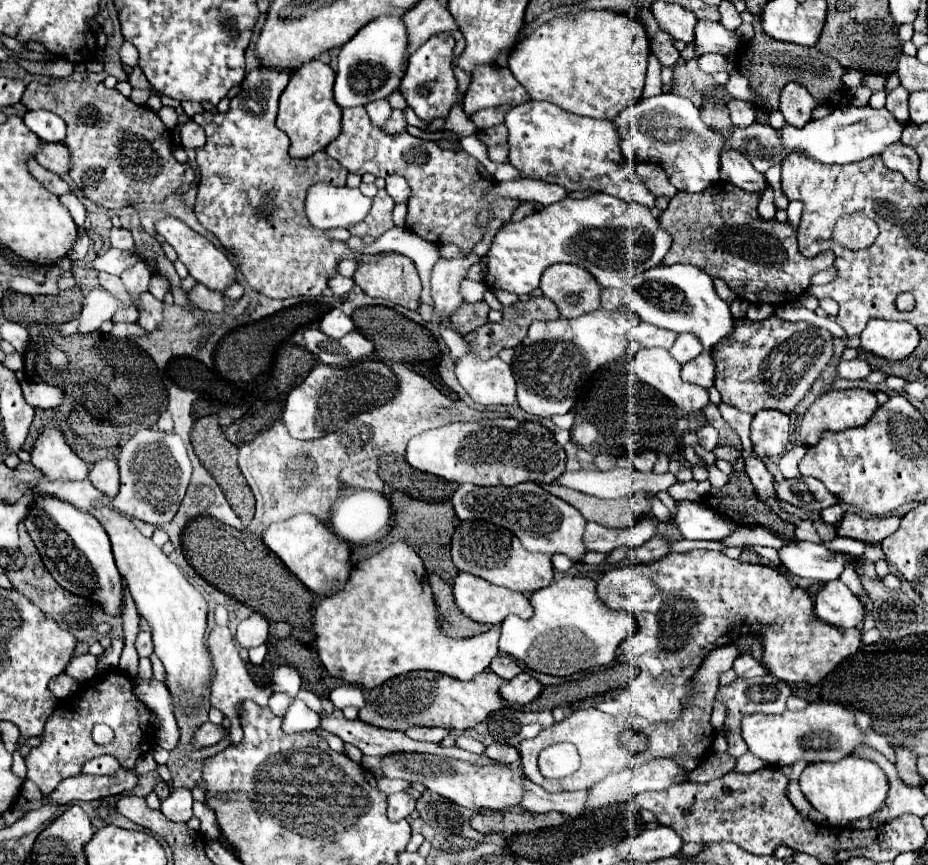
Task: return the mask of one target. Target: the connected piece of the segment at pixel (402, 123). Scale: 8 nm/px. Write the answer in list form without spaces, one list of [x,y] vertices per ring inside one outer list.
[[[392,110],[390,118],[384,122],[382,130],[384,130],[386,134],[400,134],[400,132],[404,132],[404,130],[406,130],[406,120],[404,120],[402,110]]]

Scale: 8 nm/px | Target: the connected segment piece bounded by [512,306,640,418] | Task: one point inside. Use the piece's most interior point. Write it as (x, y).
(548, 364)

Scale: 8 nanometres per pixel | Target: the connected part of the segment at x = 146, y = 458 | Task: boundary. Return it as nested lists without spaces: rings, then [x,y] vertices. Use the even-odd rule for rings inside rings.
[[[156,428],[138,430],[138,434],[134,434],[134,438],[130,438],[120,448],[118,466],[120,466],[120,492],[112,500],[112,504],[120,512],[126,512],[142,522],[154,526],[168,524],[176,514],[192,476],[190,458],[186,454],[186,444],[182,442],[182,438],[176,434],[160,432]]]

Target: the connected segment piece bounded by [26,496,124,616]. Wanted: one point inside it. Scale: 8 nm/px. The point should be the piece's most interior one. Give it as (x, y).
(74, 547)

